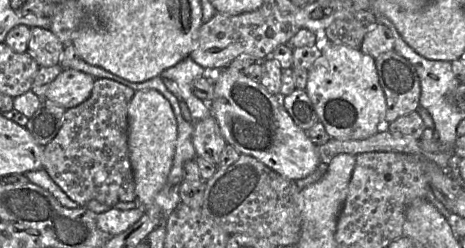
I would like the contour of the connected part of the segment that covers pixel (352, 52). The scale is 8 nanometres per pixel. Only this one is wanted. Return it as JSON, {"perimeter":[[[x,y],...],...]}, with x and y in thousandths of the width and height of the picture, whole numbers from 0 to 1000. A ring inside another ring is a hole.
{"perimeter":[[[708,177],[665,278],[656,363],[710,556],[778,565],[813,532],[813,500],[830,452],[830,399],[806,238],[774,198]]]}

